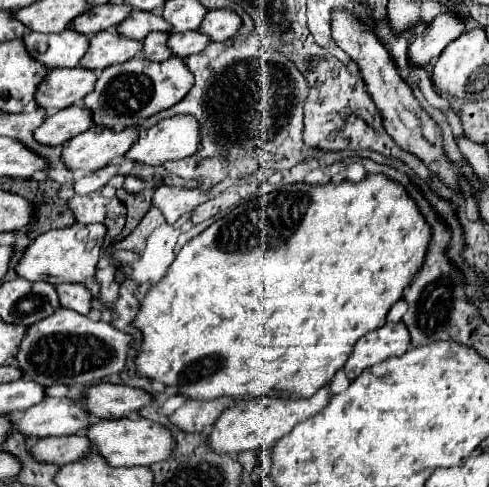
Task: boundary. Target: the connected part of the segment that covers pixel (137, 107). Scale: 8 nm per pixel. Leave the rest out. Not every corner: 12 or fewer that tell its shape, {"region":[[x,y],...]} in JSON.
{"region":[[177,56],[105,68],[83,104],[121,130],[193,88]]}

